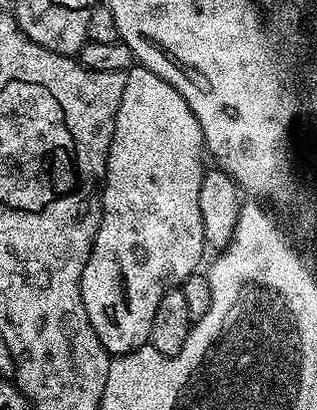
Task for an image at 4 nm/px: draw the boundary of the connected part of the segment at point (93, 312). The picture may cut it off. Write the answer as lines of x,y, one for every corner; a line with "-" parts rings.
135,64
126,71
125,75
124,96
120,96
120,108
116,112
114,135
106,161
106,180
102,187
102,219
98,225
90,259
88,264
84,264
82,277
82,299
84,308
88,312
88,320
92,320
92,328
100,344
104,344
104,348
112,356
131,354
149,343
152,320
156,320
156,308
160,308
160,300
164,300
168,291
179,289
182,281
196,273
201,267
198,265
202,262
202,253
207,253
208,250
204,236
204,220
200,216
200,184
208,169
208,151
204,132
200,128
200,120
196,120
192,108
188,108
188,100
184,100
184,96
180,96
180,92
176,92
176,88
168,84
168,80
160,80
156,72

